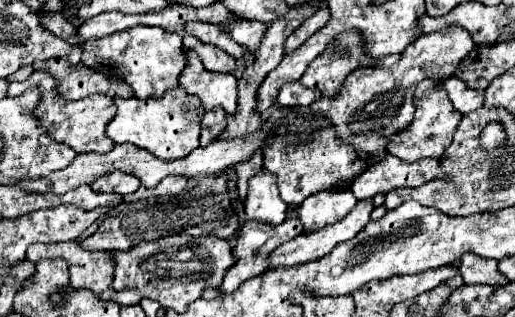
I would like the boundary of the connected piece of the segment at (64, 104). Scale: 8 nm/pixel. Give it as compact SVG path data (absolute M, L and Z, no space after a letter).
M39 73L37 85L41 89L41 99L35 107L35 117L43 123L43 127L47 127L47 133L55 141L69 145L77 153L83 153L83 151L85 153L89 153L89 151L107 153L115 147L115 143L105 135L105 125L115 115L115 103L113 103L111 97L91 95L91 97L85 97L85 99L79 99L79 101L67 101L57 93L55 81L49 73Z

